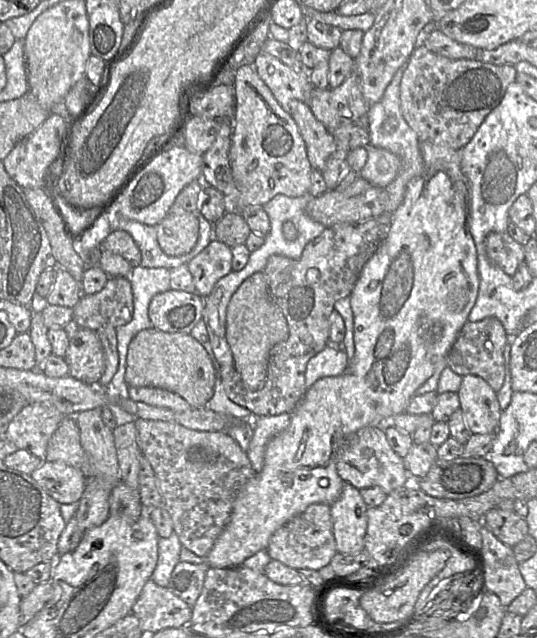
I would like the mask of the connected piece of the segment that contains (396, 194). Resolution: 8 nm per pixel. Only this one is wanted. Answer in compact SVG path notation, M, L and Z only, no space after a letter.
M405 65L394 75L392 81L385 89L382 98L369 106L368 110L368 133L369 144L386 149L401 161L401 168L395 180L385 188L388 193L388 213L393 213L402 202L408 182L424 173L424 161L420 152L417 134L409 127L400 109L400 81Z

